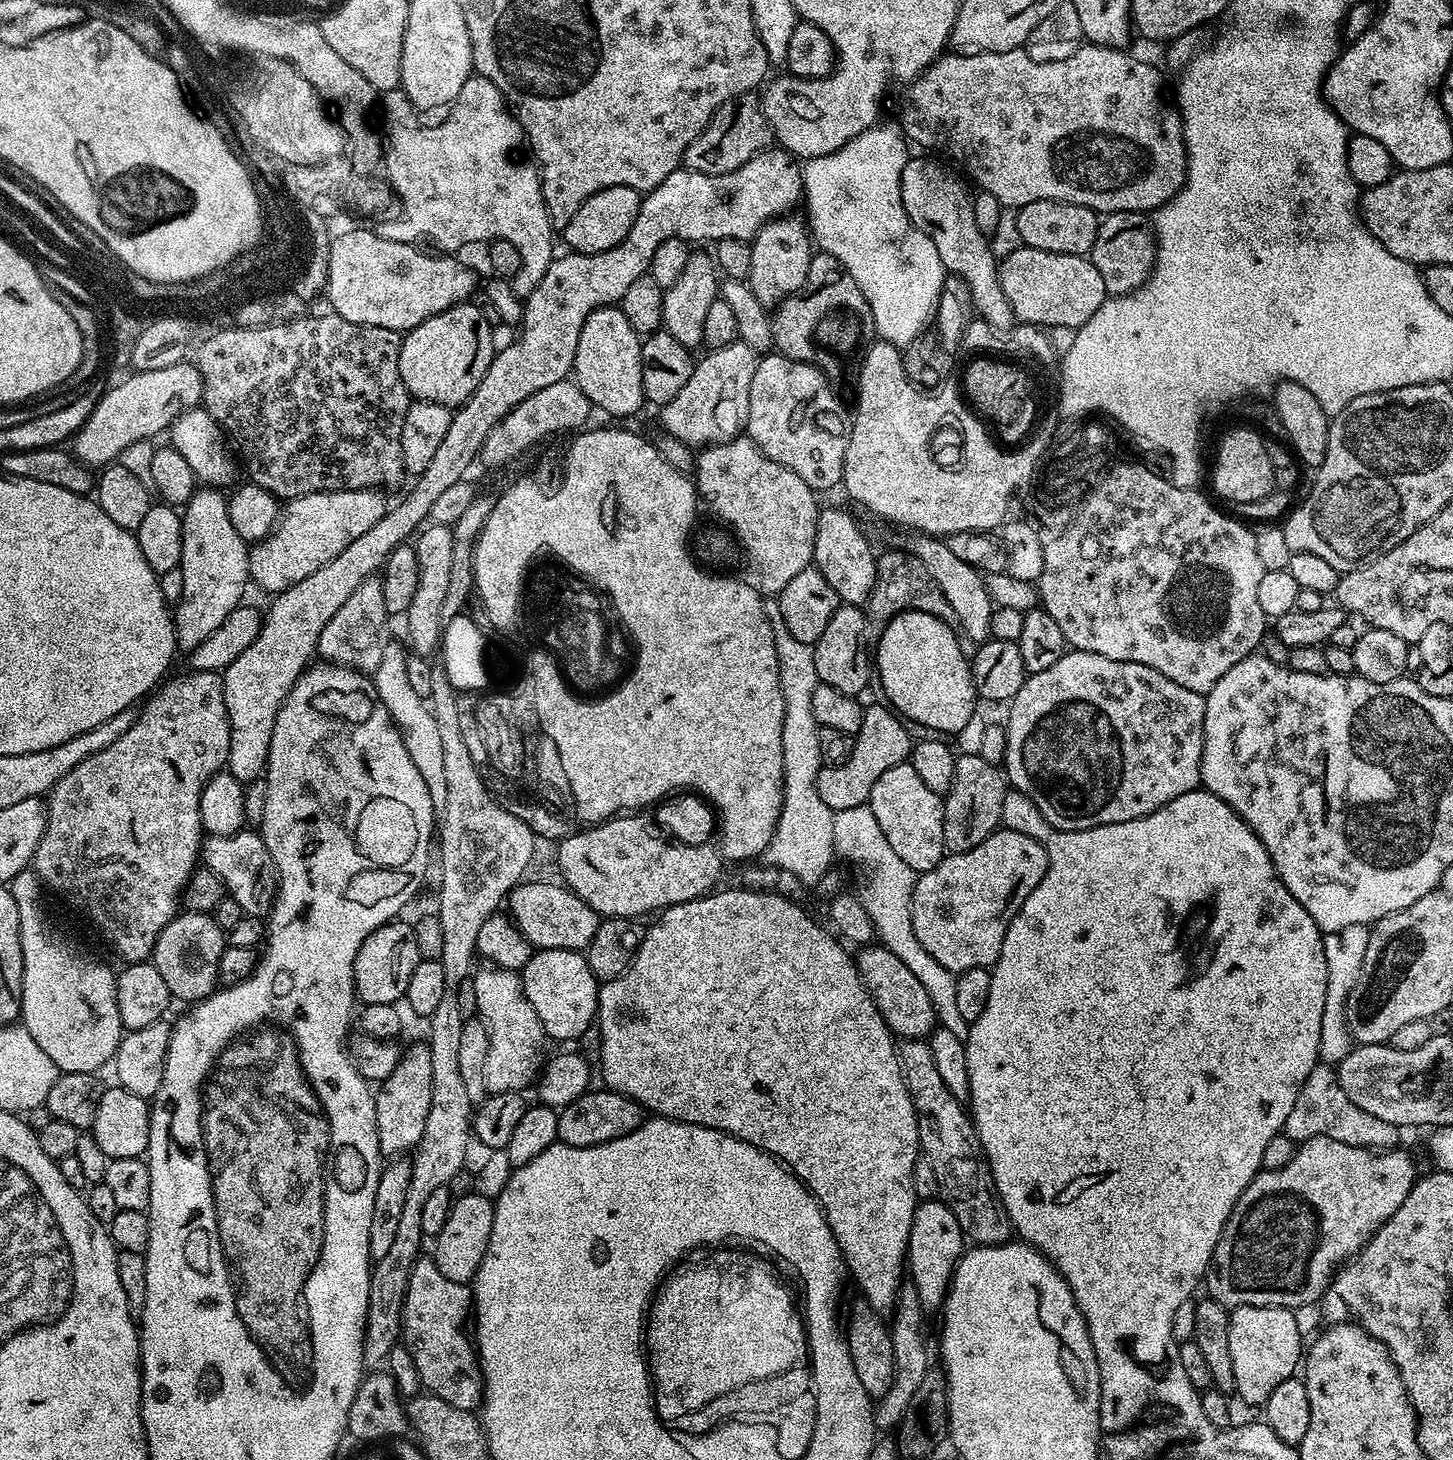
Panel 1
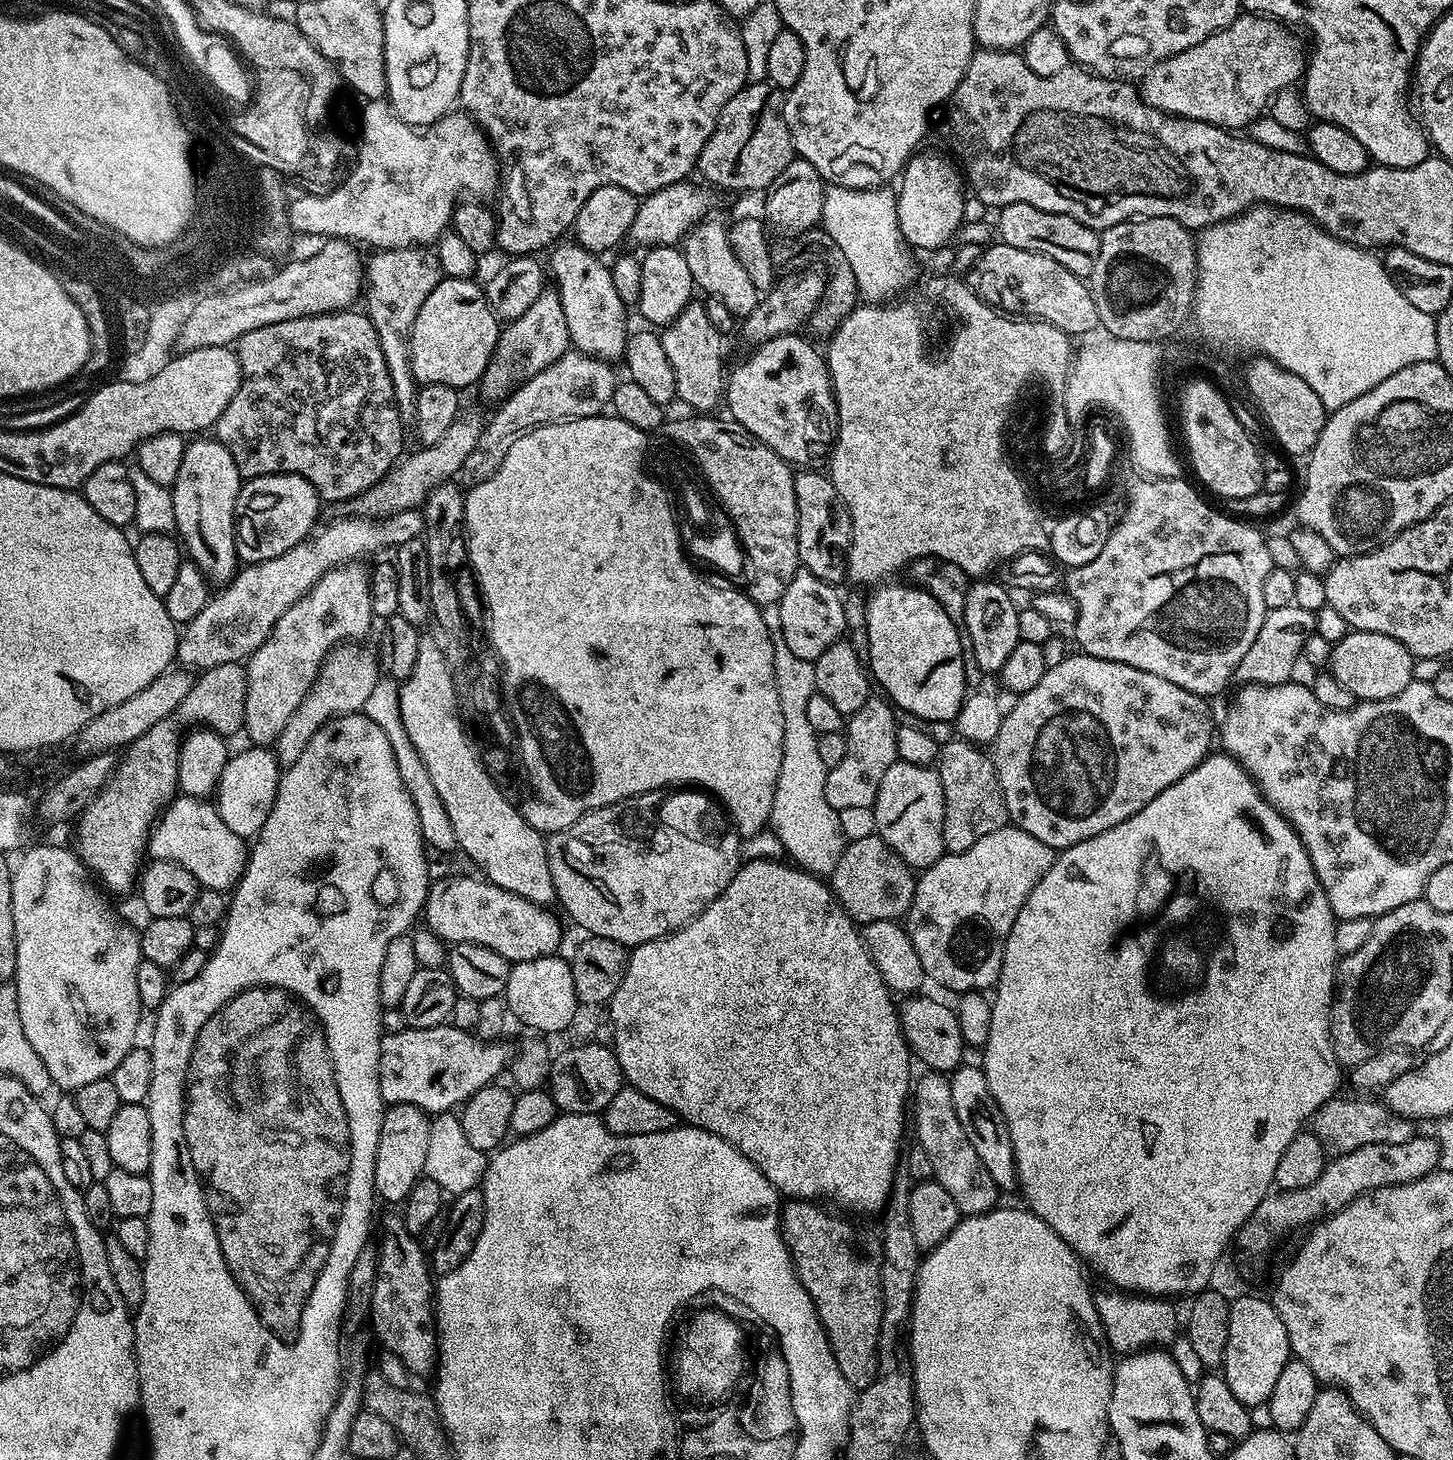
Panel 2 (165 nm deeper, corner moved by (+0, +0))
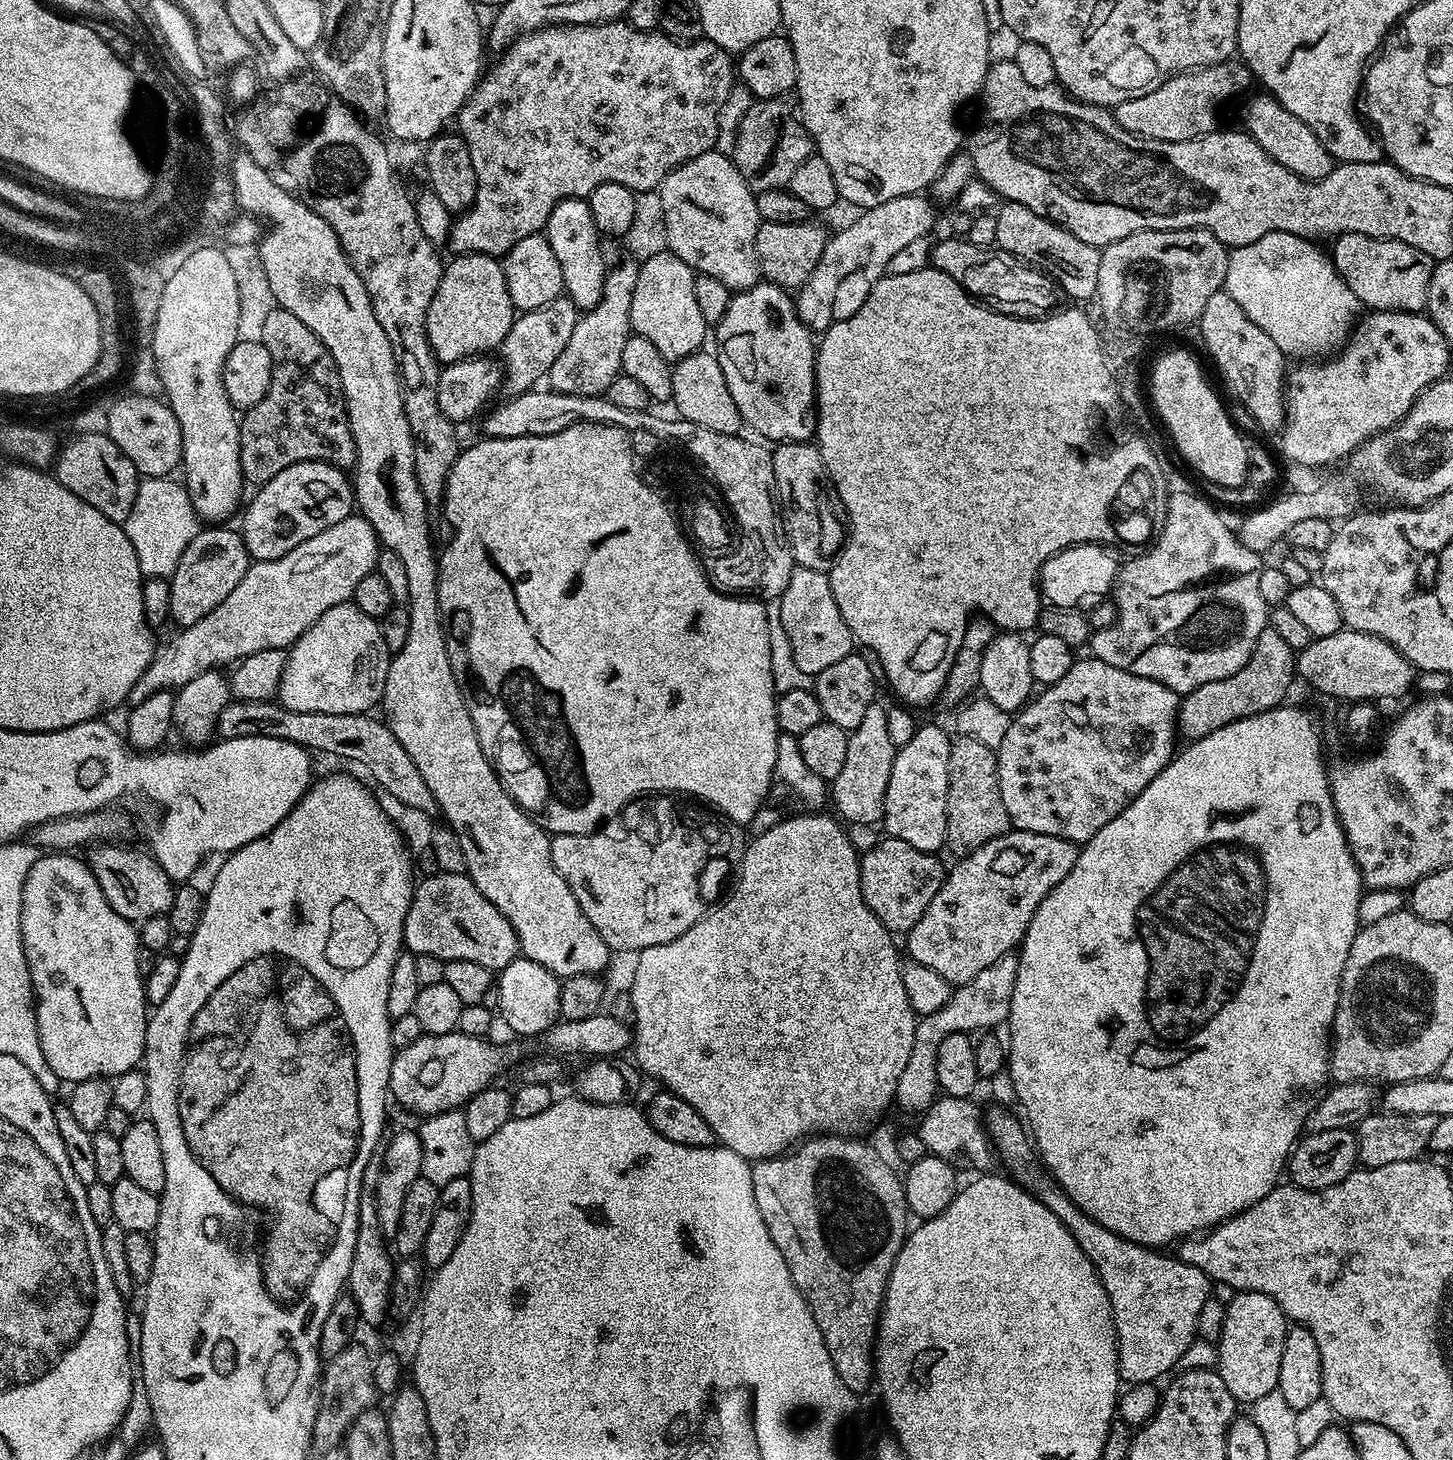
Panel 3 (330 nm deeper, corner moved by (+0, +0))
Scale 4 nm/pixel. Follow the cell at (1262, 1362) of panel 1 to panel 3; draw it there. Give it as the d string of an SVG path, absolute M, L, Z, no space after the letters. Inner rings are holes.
M1247 1290L1237 1291L1233 1296L1236 1297L1227 1301L1227 1318L1218 1341L1218 1371L1237 1402L1244 1400L1254 1402L1279 1389L1282 1354L1286 1346L1290 1321L1273 1296Z

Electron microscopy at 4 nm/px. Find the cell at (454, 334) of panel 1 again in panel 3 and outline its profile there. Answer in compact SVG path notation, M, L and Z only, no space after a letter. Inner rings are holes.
M470 252L451 259L443 265L438 290L426 314L428 341L441 365L499 349L518 315L510 302L510 290L506 290L503 263L497 257Z

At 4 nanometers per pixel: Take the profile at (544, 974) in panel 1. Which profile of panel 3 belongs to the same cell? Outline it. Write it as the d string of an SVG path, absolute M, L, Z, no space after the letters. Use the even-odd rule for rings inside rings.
M517 958L498 972L498 1016L512 1032L520 1036L543 1037L561 1019L561 981L546 966L527 958Z

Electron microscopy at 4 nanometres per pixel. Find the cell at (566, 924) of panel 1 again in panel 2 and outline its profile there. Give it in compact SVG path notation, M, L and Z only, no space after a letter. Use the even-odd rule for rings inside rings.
M456 876L444 885L433 883L428 890L428 897L424 899L422 909L423 923L432 932L436 932L441 940L449 945L477 944L486 946L512 964L521 964L539 956L550 956L557 951L560 944L560 924L552 916L547 916L543 907L537 906L510 894L510 890L502 890L498 886L489 884L483 878L472 876Z

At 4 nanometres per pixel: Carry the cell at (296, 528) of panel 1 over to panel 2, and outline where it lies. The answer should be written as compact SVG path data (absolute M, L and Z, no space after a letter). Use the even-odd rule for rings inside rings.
M461 411L437 444L421 447L421 452L401 459L373 488L363 492L358 497L359 511L365 517L385 517L400 511L419 509L438 485L463 473L466 458L474 454L474 446L478 446L478 438L484 433L484 425L485 421L480 420L478 413Z

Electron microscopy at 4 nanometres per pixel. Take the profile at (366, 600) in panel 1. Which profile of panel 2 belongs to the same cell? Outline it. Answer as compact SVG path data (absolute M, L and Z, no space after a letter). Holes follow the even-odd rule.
M340 644L328 653L320 674L306 694L306 698L302 700L302 705L298 706L298 710L291 715L285 729L276 739L274 751L281 767L293 765L302 754L302 750L309 745L313 735L329 720L363 711L367 698L370 698L371 691L380 679L377 653L364 646Z

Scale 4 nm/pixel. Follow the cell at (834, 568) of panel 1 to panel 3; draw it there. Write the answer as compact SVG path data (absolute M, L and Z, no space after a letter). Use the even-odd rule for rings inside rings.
M790 440L777 443L771 454L784 535L792 556L799 567L829 573L846 543L846 516L822 462L820 449L806 440Z

